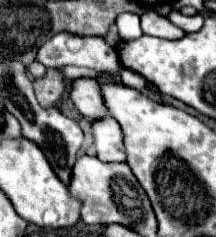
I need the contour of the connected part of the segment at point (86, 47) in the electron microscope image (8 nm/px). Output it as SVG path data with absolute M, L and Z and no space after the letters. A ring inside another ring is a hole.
M58 33L48 39L36 55L46 67L88 67L98 73L120 75L122 61L112 45L106 43L102 37L80 37L72 33Z

